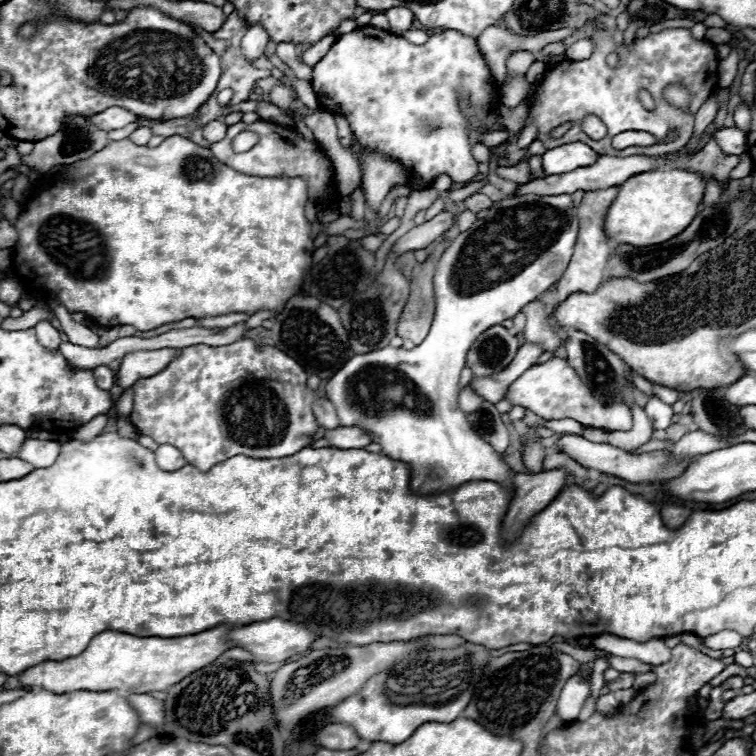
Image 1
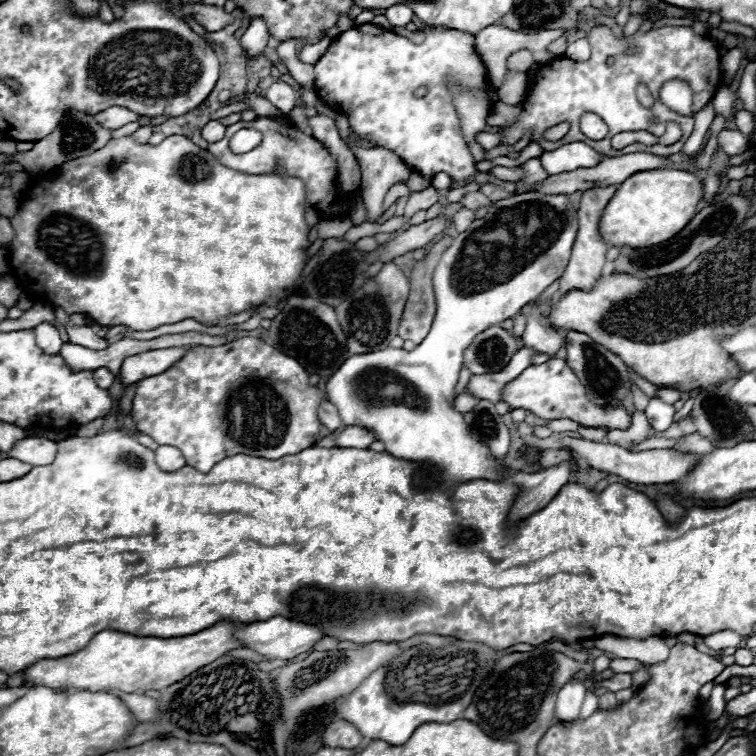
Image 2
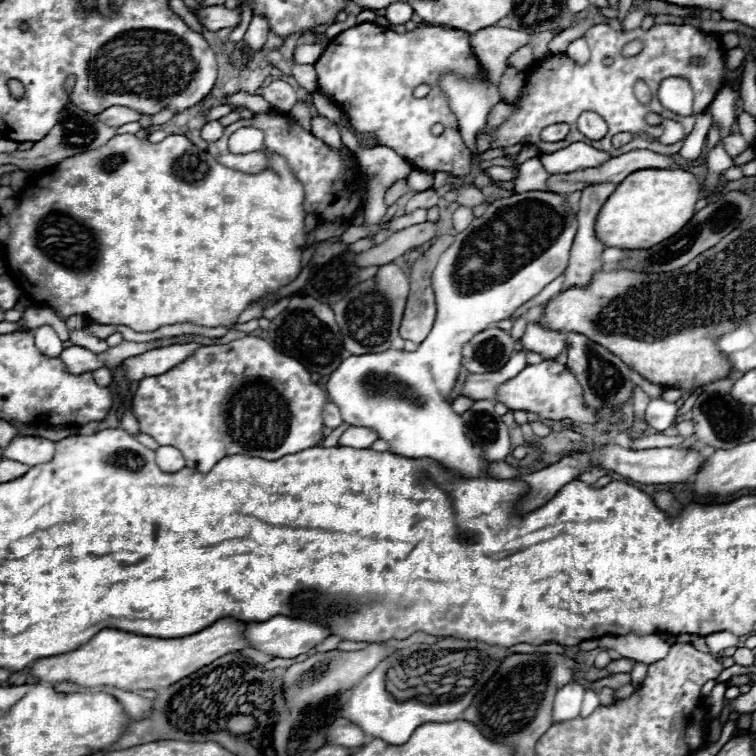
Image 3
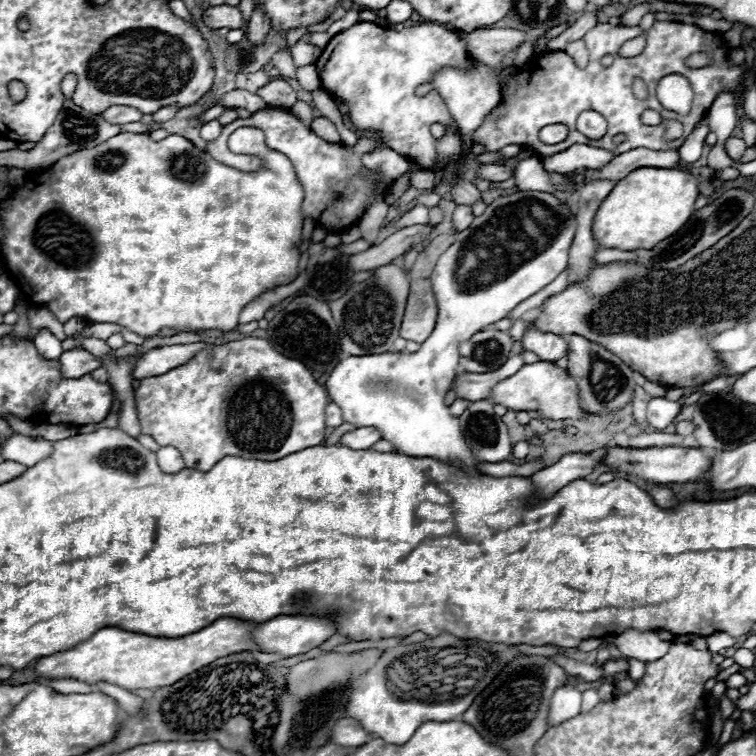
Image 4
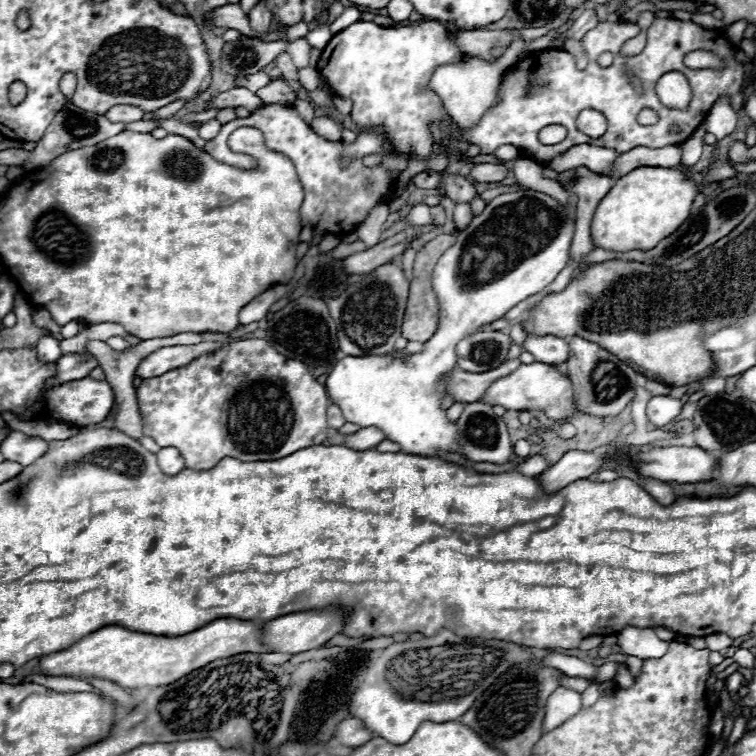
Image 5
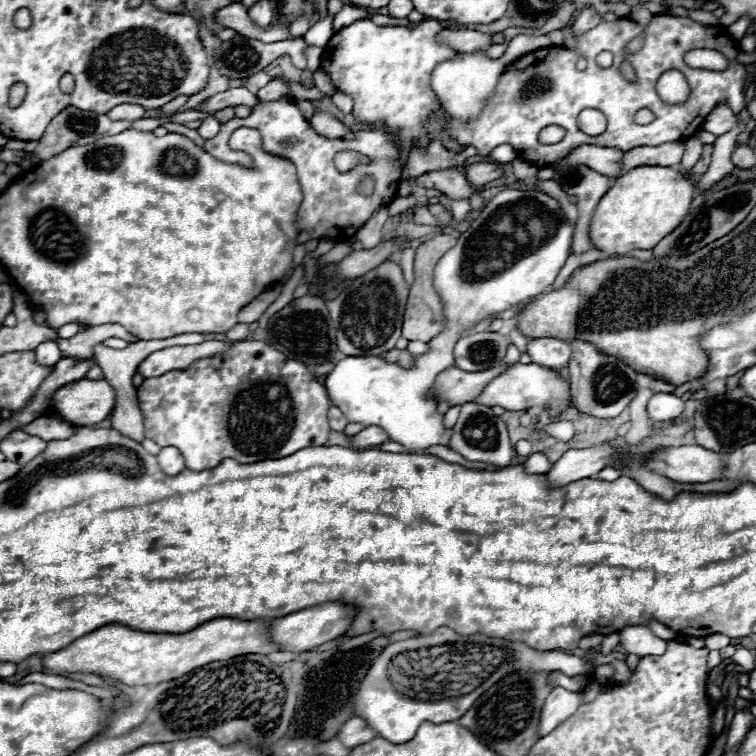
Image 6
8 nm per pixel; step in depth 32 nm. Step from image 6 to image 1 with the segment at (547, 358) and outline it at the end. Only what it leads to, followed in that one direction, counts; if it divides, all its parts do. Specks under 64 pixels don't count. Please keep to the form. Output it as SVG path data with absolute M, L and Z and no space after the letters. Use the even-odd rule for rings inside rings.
M532 300L530 304L526 304L522 308L522 312L526 314L526 328L524 328L524 340L526 342L536 342L540 346L544 346L544 350L554 352L562 340L558 338L558 334L552 330L550 322L548 322L548 312L544 308L544 302Z

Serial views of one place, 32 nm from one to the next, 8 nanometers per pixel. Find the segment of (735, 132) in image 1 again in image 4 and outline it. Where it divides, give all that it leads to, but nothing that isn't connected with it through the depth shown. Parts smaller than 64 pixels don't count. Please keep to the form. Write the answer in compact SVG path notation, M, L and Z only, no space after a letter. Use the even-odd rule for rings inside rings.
M730 136L730 138L726 140L726 152L728 152L728 156L730 156L732 160L738 160L738 158L744 154L744 150L746 150L746 144L744 144L742 138Z

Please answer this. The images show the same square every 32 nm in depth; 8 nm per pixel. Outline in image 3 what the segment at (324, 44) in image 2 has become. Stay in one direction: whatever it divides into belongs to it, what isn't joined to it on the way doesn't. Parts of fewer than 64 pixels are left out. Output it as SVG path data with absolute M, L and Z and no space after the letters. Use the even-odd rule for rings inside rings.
M328 40L322 42L322 44L302 44L302 46L296 48L294 58L300 64L314 64L320 58L320 54L324 54L326 46L328 46Z

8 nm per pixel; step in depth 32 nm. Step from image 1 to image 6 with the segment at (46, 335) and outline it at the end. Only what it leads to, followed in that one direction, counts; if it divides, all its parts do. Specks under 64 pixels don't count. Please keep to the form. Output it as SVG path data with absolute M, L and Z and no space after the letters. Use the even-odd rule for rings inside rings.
M44 340L34 352L36 352L36 360L40 364L44 364L44 366L54 366L62 358L60 348L58 348L58 344L54 340Z

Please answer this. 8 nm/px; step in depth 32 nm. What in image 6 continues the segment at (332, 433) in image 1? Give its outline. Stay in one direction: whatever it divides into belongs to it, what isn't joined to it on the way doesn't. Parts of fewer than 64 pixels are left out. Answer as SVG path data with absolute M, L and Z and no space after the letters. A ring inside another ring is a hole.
M368 426L362 432L350 436L350 444L356 448L370 448L370 446L378 446L382 442L386 442L388 436L384 434L384 430L380 430L378 426Z

